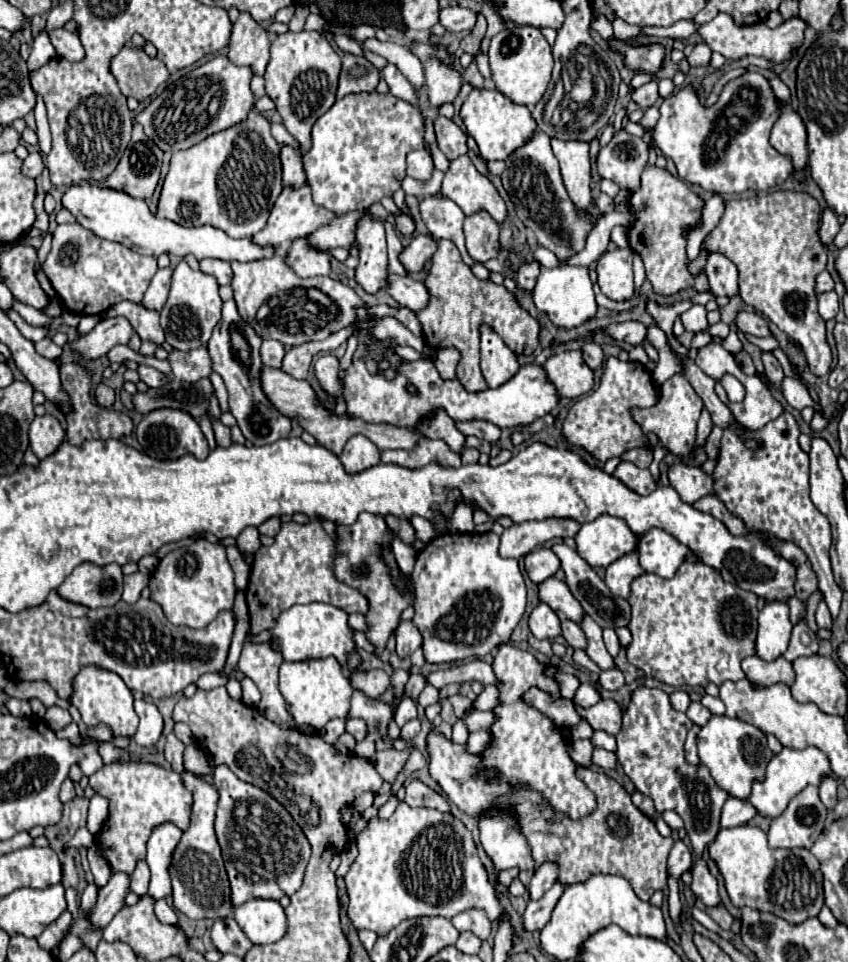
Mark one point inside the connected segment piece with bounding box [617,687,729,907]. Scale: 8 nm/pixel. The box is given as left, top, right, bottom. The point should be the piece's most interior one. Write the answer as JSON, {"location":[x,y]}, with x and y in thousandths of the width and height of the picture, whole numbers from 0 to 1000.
{"location":[767,773]}

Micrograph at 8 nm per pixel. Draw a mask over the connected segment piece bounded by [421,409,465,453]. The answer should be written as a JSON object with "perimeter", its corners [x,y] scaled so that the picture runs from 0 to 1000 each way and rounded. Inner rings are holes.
{"perimeter":[[[522,425],[515,427],[508,436],[499,438],[496,450],[506,456],[522,456],[529,463],[529,467],[534,467],[537,471],[546,469],[548,452],[537,444],[537,438]]]}

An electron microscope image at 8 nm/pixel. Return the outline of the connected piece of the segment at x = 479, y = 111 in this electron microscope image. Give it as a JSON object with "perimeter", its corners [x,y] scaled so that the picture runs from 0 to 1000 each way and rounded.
{"perimeter":[[[558,93],[551,101],[551,105],[544,111],[544,124],[551,132],[551,138],[563,147],[567,163],[574,167],[596,167],[600,159],[619,151],[624,142],[633,136],[633,128],[629,126],[629,120],[621,111],[603,107],[596,99],[591,99],[586,93]]]}

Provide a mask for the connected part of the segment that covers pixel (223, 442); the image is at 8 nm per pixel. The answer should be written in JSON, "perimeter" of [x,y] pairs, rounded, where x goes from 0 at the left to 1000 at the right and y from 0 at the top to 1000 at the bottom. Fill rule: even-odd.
{"perimeter":[[[249,436],[249,442],[251,442],[251,448],[254,448],[256,463],[258,463],[258,465],[270,465],[270,463],[272,463],[272,450],[270,450],[270,444],[265,444],[258,436]]]}

